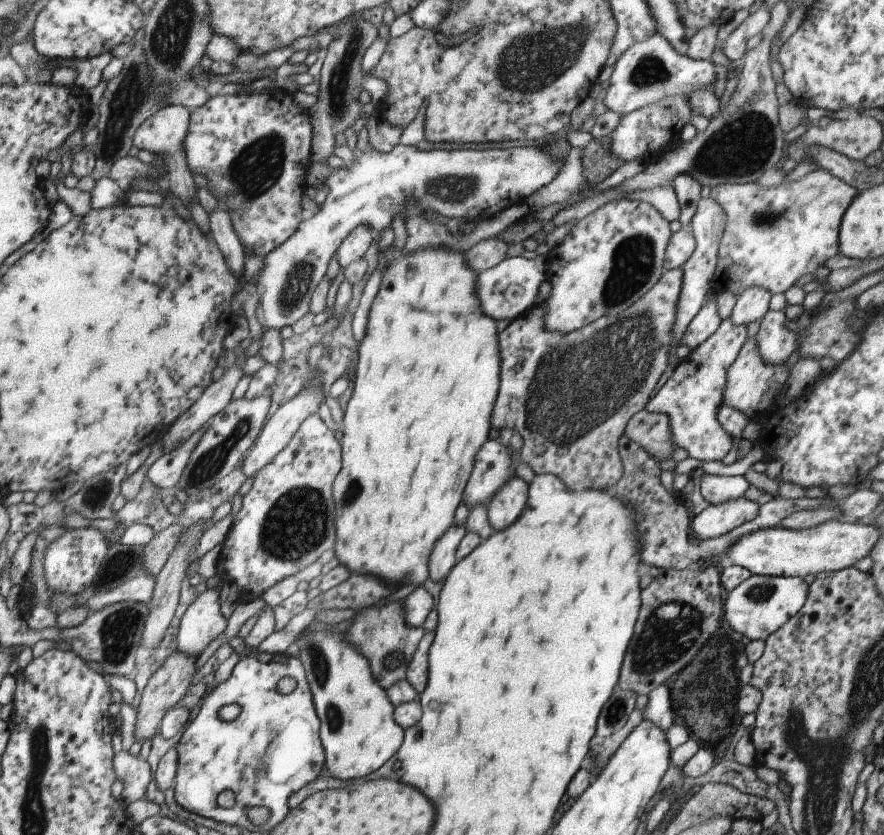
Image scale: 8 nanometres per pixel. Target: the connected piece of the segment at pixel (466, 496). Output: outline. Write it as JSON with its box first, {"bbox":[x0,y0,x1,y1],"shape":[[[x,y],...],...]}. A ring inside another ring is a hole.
{"bbox":[463,438,512,508],"shape":[[[489,438],[474,458],[474,470],[464,489],[463,500],[468,508],[488,505],[490,498],[512,478],[511,451],[504,448],[498,439]]]}

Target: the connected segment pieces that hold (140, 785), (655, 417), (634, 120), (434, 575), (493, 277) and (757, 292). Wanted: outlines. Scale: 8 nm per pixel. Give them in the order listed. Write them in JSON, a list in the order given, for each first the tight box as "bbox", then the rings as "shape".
[{"bbox":[112,749,152,806],"shape":[[[122,749],[114,753],[112,767],[116,779],[123,783],[120,799],[126,806],[145,798],[146,788],[152,782],[152,772],[147,760],[140,759],[140,756],[135,757],[128,750]]]},{"bbox":[625,408,678,462],"shape":[[[645,408],[627,422],[625,435],[645,448],[658,462],[672,458],[673,451],[678,448],[670,438],[670,418],[666,414],[648,412]]]},{"bbox":[609,95,692,164],"shape":[[[684,95],[666,97],[640,110],[623,115],[620,124],[610,135],[612,138],[609,146],[610,159],[613,160],[613,156],[616,156],[624,160],[624,163],[634,160],[649,164],[656,162],[667,152],[676,149],[676,144],[681,140],[680,131],[691,122],[692,115],[690,104]]]},{"bbox":[428,522,467,582],"shape":[[[452,522],[446,530],[446,534],[442,534],[430,552],[430,560],[428,560],[428,568],[430,580],[432,582],[440,582],[444,580],[454,564],[457,563],[456,550],[464,535],[467,533],[465,524],[458,525]]]},{"bbox":[478,255,547,320],"shape":[[[523,255],[506,257],[496,266],[479,273],[478,275],[478,302],[482,312],[494,320],[512,320],[522,312],[532,308],[537,303],[539,286],[547,279],[547,258],[538,255],[538,258],[528,259]]]},{"bbox":[729,287,771,326],"shape":[[[758,287],[748,288],[748,290],[744,288],[742,294],[737,297],[736,304],[729,317],[734,322],[734,326],[747,326],[747,324],[752,324],[760,318],[764,320],[769,311],[771,296],[768,288],[766,290]]]}]

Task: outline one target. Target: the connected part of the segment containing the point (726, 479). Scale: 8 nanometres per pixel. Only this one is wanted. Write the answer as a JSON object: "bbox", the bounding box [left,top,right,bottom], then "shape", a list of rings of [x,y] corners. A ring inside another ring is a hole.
{"bbox":[700,473,751,505],"shape":[[[705,473],[700,478],[701,494],[711,505],[744,497],[751,484],[745,475],[714,476]]]}

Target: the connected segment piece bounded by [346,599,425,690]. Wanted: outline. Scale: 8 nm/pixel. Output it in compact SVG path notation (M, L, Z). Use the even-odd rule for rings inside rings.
M404 599L388 602L380 607L373 606L355 615L353 623L346 631L346 640L370 660L370 672L382 688L388 690L394 683L404 680L408 665L424 636L424 627L412 628L404 620Z

